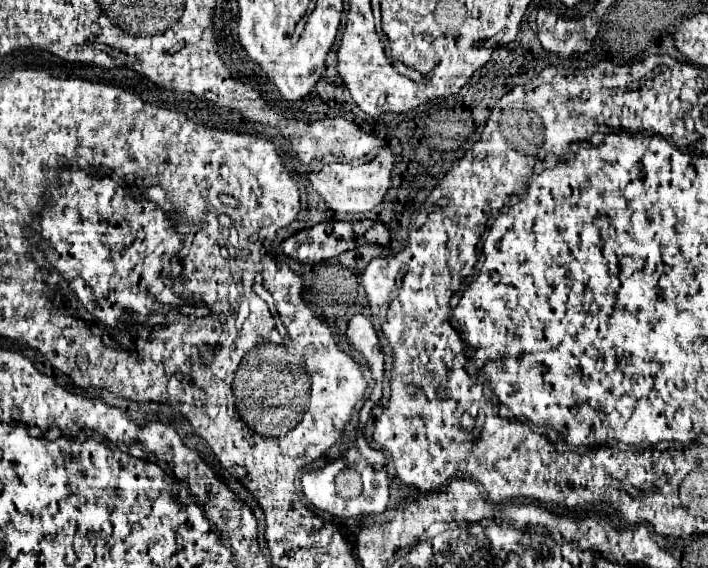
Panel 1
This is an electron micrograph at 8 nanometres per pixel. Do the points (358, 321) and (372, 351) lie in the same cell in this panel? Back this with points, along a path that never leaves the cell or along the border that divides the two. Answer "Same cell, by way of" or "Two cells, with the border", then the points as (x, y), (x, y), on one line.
Same cell, by way of (368, 338)

